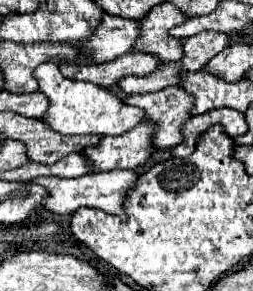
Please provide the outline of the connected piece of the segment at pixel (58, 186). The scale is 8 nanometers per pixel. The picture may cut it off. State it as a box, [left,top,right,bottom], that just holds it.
[34,171,140,219]

